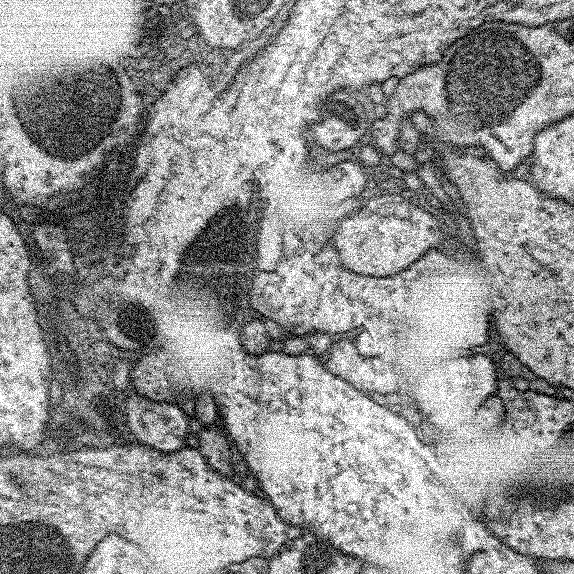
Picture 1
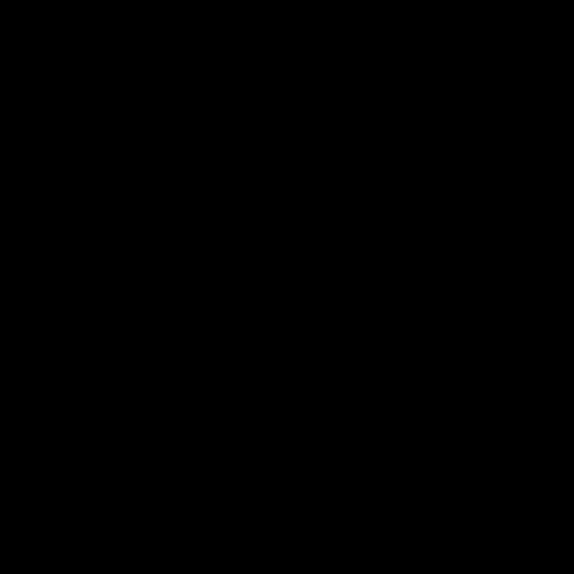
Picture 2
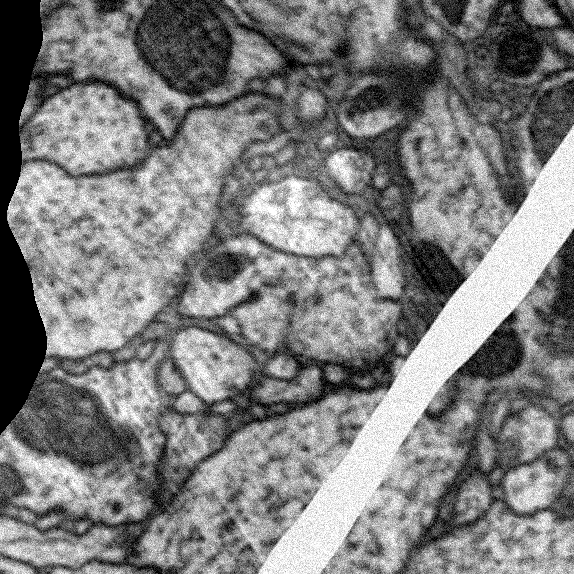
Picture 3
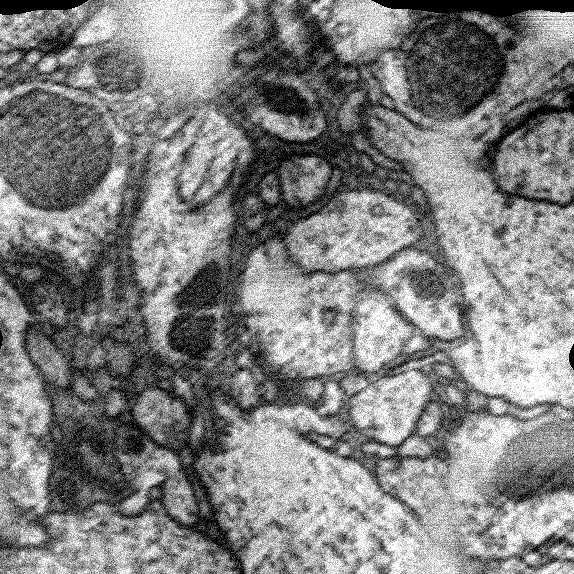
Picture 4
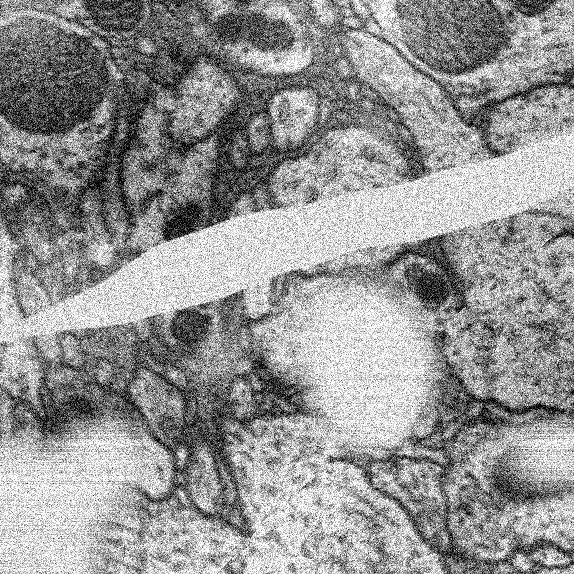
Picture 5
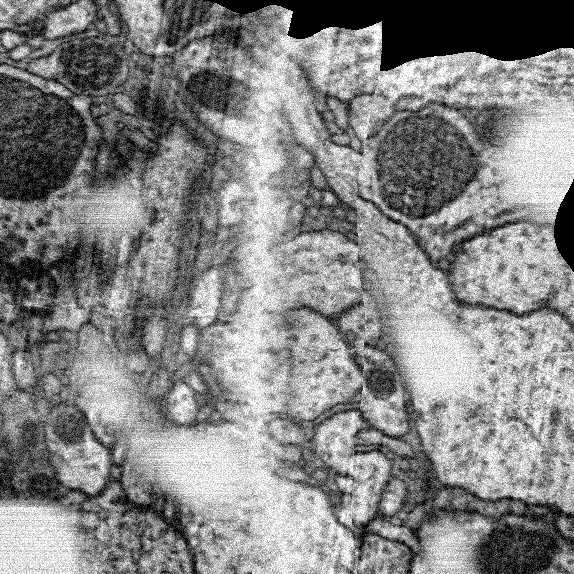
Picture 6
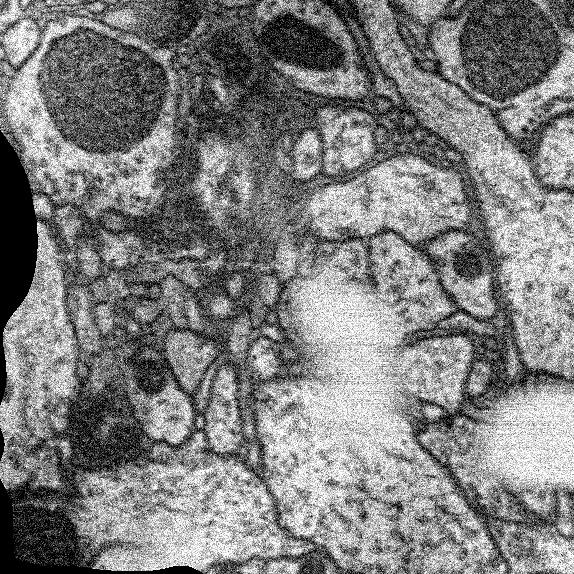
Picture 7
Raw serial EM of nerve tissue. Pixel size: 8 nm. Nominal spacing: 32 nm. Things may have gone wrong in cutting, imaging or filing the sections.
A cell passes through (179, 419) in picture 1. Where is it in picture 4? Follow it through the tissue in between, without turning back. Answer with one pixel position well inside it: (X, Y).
(148, 469)

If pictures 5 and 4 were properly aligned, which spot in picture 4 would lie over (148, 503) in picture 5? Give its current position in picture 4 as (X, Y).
(124, 520)

